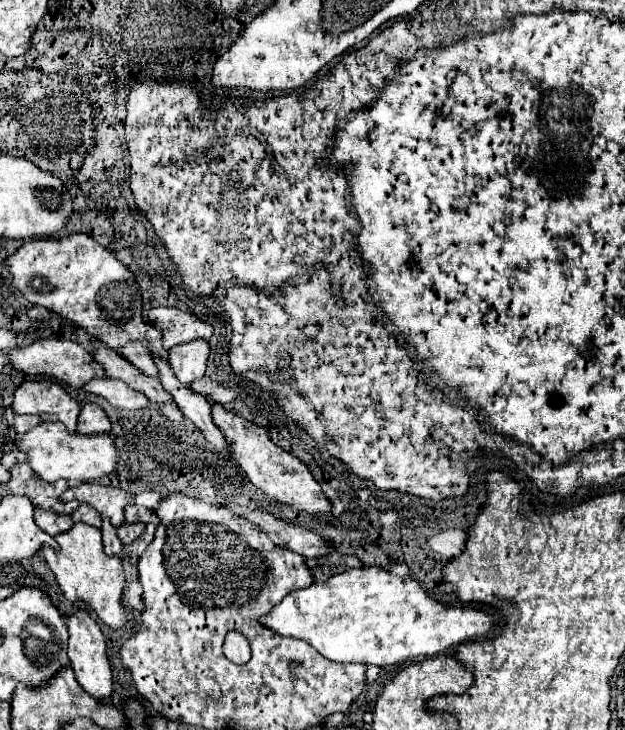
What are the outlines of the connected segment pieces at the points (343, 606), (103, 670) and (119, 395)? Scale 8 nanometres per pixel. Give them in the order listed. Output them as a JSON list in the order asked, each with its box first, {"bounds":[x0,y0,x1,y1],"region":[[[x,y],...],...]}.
[{"bounds":[260,566,494,666],"region":[[[382,566],[344,570],[322,584],[288,594],[260,618],[282,636],[306,640],[334,662],[390,666],[404,660],[436,656],[452,646],[490,634],[494,620],[488,612],[468,606],[446,606],[432,598],[418,580],[390,574]]]},{"bounds":[68,610,112,698],"region":[[[76,610],[68,616],[68,656],[72,670],[76,674],[76,682],[94,698],[104,698],[112,694],[112,670],[106,656],[106,642],[104,634],[100,632],[100,626],[96,620],[88,614],[88,610]]]},{"bounds":[84,378,150,410],"region":[[[96,378],[96,380],[88,382],[84,390],[106,398],[116,408],[142,410],[142,408],[150,406],[150,400],[142,392],[132,390],[124,382],[118,382],[118,380],[112,380],[112,378]]]}]

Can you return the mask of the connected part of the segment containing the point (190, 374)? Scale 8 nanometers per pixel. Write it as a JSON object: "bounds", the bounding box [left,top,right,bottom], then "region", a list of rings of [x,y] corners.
{"bounds":[170,340,210,384],"region":[[[192,340],[182,346],[170,348],[170,366],[176,378],[184,384],[190,384],[206,374],[206,362],[210,356],[210,344],[206,340]]]}

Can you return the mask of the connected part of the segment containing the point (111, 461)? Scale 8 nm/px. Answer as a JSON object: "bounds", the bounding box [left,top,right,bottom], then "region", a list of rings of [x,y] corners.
{"bounds":[18,422,118,482],"region":[[[42,422],[18,438],[18,446],[28,452],[28,464],[44,482],[56,482],[60,478],[90,482],[108,476],[118,466],[118,448],[112,434],[70,434],[62,422]]]}

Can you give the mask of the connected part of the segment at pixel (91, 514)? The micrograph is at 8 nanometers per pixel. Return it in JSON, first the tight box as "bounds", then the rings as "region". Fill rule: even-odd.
{"bounds":[70,504,102,528],"region":[[[82,504],[76,512],[72,512],[70,518],[74,522],[84,522],[84,524],[90,524],[94,528],[100,528],[100,524],[102,524],[102,516],[94,508],[90,508],[88,504]]]}

